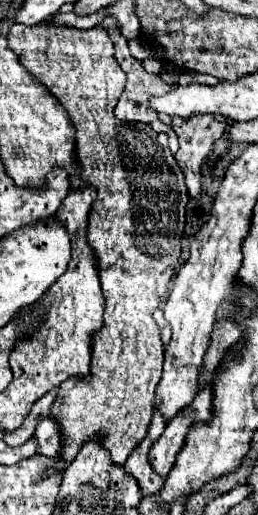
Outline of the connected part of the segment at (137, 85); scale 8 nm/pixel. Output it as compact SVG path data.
M105 17L101 25L103 25L103 27L107 27L107 33L111 35L111 41L115 43L115 59L117 59L119 67L121 67L121 69L125 71L125 75L127 75L127 87L125 87L125 91L123 91L114 109L115 117L125 122L139 121L139 123L151 124L153 121L158 119L158 114L155 110L150 108L149 99L154 95L160 96L168 93L170 91L170 85L165 83L159 75L147 73L147 71L141 67L141 63L139 63L137 59L133 59L133 57L131 57L129 47L127 47L127 41L125 41L125 39L123 39L123 35L119 33L115 19Z

